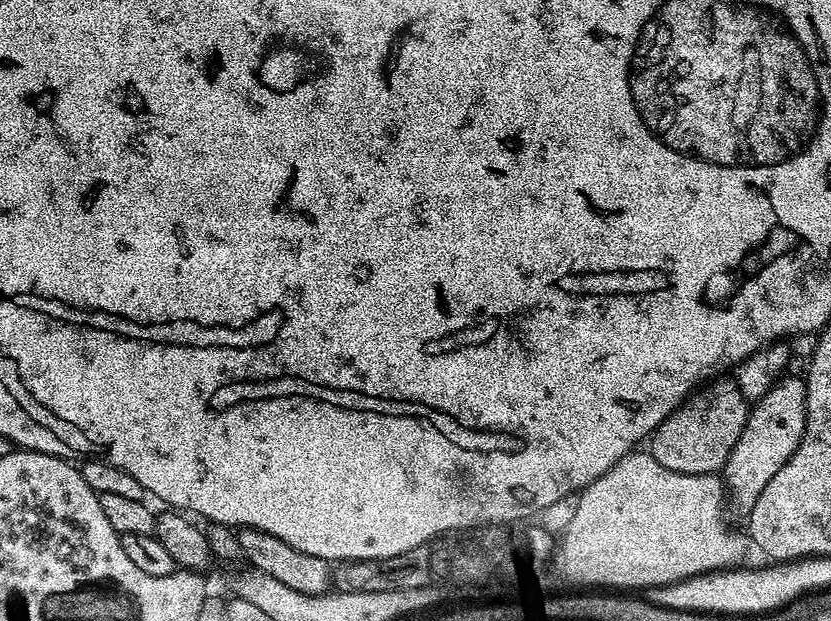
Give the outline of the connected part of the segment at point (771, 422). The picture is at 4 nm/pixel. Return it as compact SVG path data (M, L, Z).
M793 374L785 375L776 381L776 385L770 389L761 400L755 401L751 405L748 421L738 438L738 442L733 446L732 453L728 455L728 461L722 469L722 479L726 485L727 495L730 497L730 504L736 507L736 512L740 518L746 518L754 510L754 502L758 502L758 494L766 490L766 482L790 462L790 454L798 450L802 442L802 434L806 430L806 383Z

